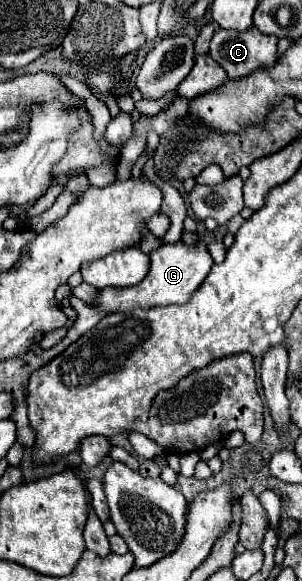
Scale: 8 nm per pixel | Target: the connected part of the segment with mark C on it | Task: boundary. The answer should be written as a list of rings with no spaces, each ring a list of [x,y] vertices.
[[[256,26],[248,30],[216,30],[210,42],[210,56],[228,72],[228,78],[238,80],[256,68],[272,66],[278,60],[276,36],[262,34]]]

